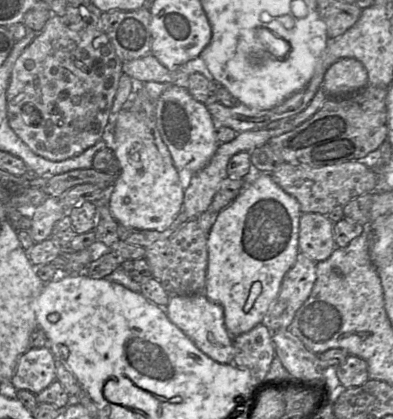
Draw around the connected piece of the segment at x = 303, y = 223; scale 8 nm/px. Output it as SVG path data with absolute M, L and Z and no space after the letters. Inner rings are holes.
M303 213L299 223L299 251L315 262L327 260L338 248L334 224L320 213Z

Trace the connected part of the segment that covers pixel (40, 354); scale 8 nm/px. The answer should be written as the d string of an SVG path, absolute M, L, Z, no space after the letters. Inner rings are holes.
M48 347L30 348L22 354L17 362L11 383L17 390L27 390L37 395L56 380L54 355Z

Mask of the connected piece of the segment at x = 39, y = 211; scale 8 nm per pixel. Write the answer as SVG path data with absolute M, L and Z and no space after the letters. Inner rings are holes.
M48 197L40 204L31 218L32 226L29 229L33 243L50 239L54 225L66 215L67 211L57 197Z

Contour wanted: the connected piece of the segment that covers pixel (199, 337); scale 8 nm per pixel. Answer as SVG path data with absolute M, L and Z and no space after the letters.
M203 293L176 296L170 295L164 308L169 320L176 325L208 357L221 364L232 364L234 359L234 337L225 327L223 308L210 301Z

